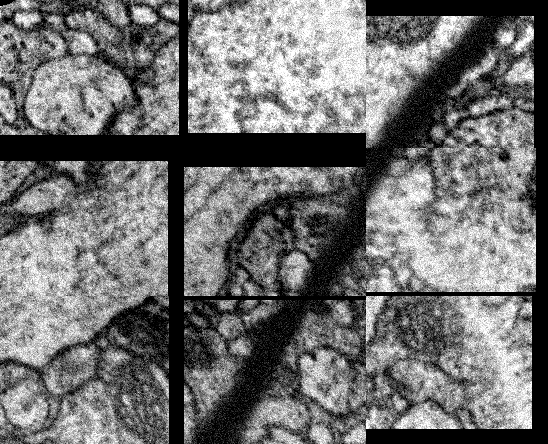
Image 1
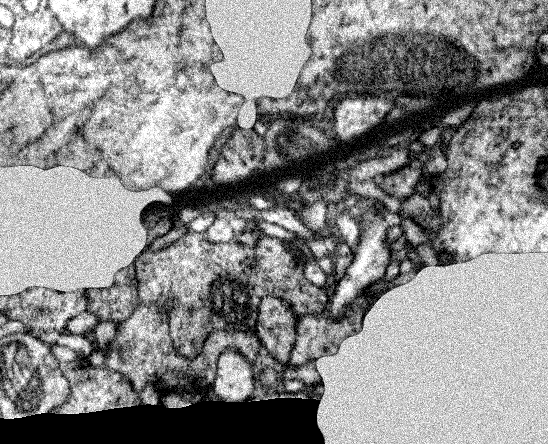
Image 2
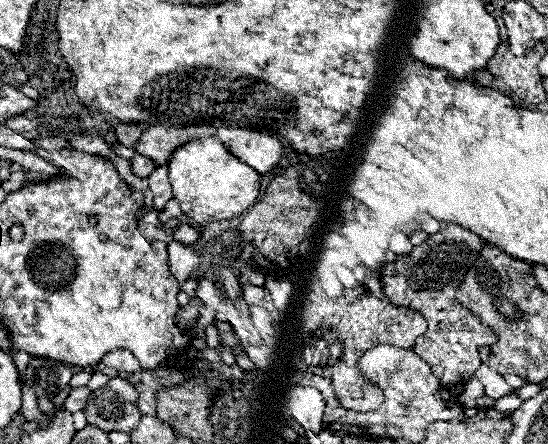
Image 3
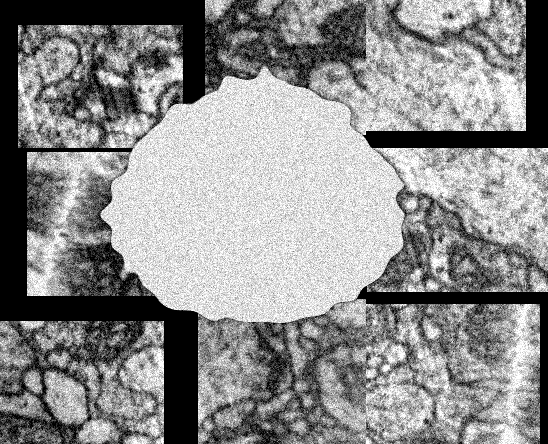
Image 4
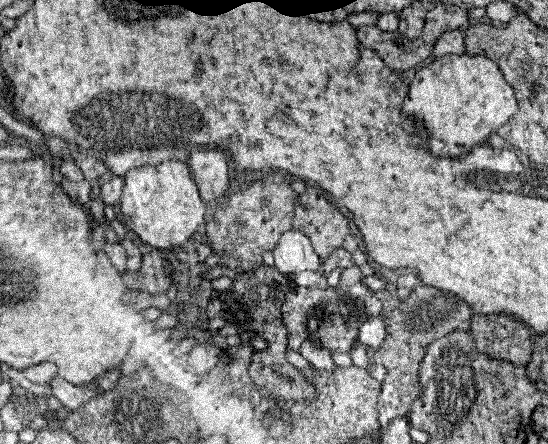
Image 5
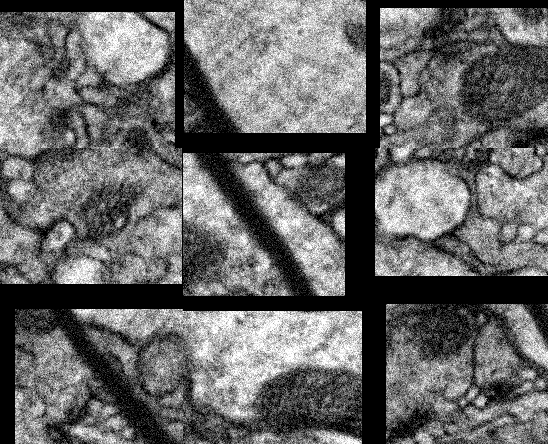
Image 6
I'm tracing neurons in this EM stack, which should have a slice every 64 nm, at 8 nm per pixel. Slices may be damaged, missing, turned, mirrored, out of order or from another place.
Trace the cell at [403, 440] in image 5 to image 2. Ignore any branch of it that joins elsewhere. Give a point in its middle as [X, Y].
[104, 332]

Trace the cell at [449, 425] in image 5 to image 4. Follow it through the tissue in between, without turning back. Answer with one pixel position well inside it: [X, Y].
[494, 282]

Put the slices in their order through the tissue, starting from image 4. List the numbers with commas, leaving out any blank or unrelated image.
4, 6, 3, 2, 1, 5

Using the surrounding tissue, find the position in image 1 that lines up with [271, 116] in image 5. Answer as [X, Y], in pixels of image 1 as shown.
[300, 105]

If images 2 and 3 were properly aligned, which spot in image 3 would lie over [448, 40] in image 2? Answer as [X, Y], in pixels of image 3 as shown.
[164, 74]

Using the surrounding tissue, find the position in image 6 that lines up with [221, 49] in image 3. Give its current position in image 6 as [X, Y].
[332, 353]

